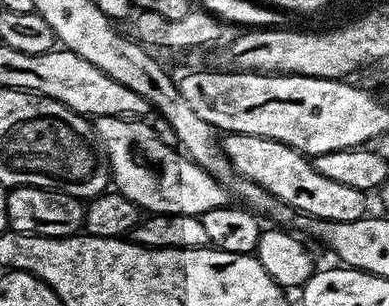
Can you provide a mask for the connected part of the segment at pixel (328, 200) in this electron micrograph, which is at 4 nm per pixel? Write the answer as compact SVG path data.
M226 133L221 136L222 151L228 157L235 176L256 181L272 197L276 197L295 213L310 216L324 221L356 221L367 218L367 192L351 189L349 185L340 185L318 173L313 162L296 148L268 137L252 137L240 133Z

